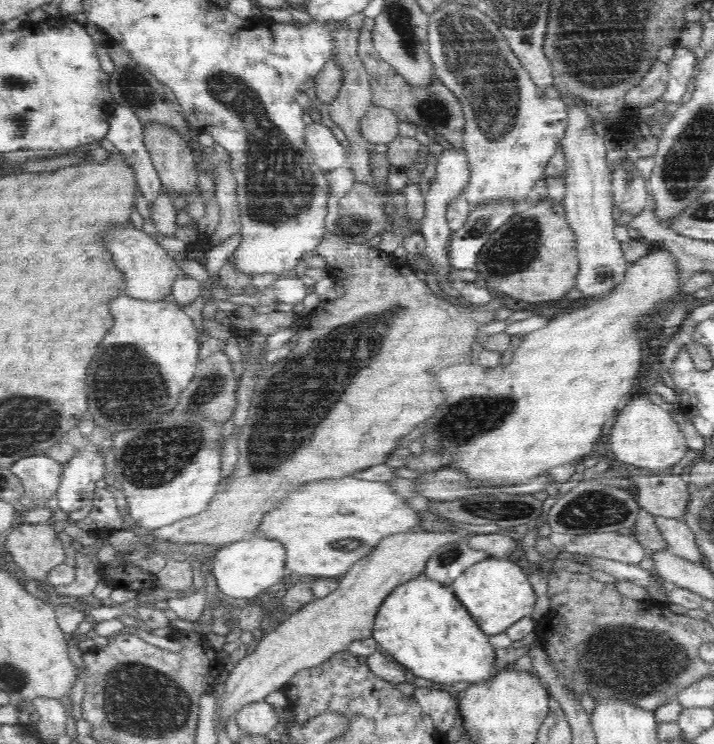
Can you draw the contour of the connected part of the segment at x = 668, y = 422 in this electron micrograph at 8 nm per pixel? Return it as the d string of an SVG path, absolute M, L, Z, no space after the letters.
M641 392L627 399L620 407L608 439L610 450L618 460L653 472L669 471L689 450L684 433L675 419L660 406L656 406L650 396Z

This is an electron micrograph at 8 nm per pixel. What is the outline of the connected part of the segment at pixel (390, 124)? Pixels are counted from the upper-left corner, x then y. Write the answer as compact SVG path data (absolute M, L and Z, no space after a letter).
M373 105L368 109L364 118L360 120L360 133L375 145L388 144L399 135L398 124L400 120L394 111L388 108Z

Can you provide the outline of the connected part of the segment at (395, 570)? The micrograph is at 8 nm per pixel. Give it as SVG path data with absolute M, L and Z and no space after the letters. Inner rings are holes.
M458 528L455 533L450 531L436 533L430 531L414 530L413 532L400 532L390 534L378 542L378 546L360 560L354 563L347 573L342 575L338 588L324 598L313 598L307 605L301 607L273 631L265 632L262 640L256 645L256 650L242 658L231 674L227 677L224 694L217 698L216 714L220 721L226 724L230 718L236 718L243 707L264 701L274 692L284 689L290 680L299 672L321 666L326 662L332 663L334 656L342 651L348 651L349 646L356 640L363 640L373 636L374 622L382 602L386 596L394 592L394 588L414 580L425 569L428 559L438 548L445 544L467 538L469 534Z

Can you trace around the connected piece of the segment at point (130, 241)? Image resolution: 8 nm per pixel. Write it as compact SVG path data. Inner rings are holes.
M132 226L124 230L114 230L108 234L108 248L114 256L114 262L118 264L118 270L122 270L126 277L124 292L126 296L154 302L174 300L172 286L174 286L174 280L179 277L180 267L150 235Z

